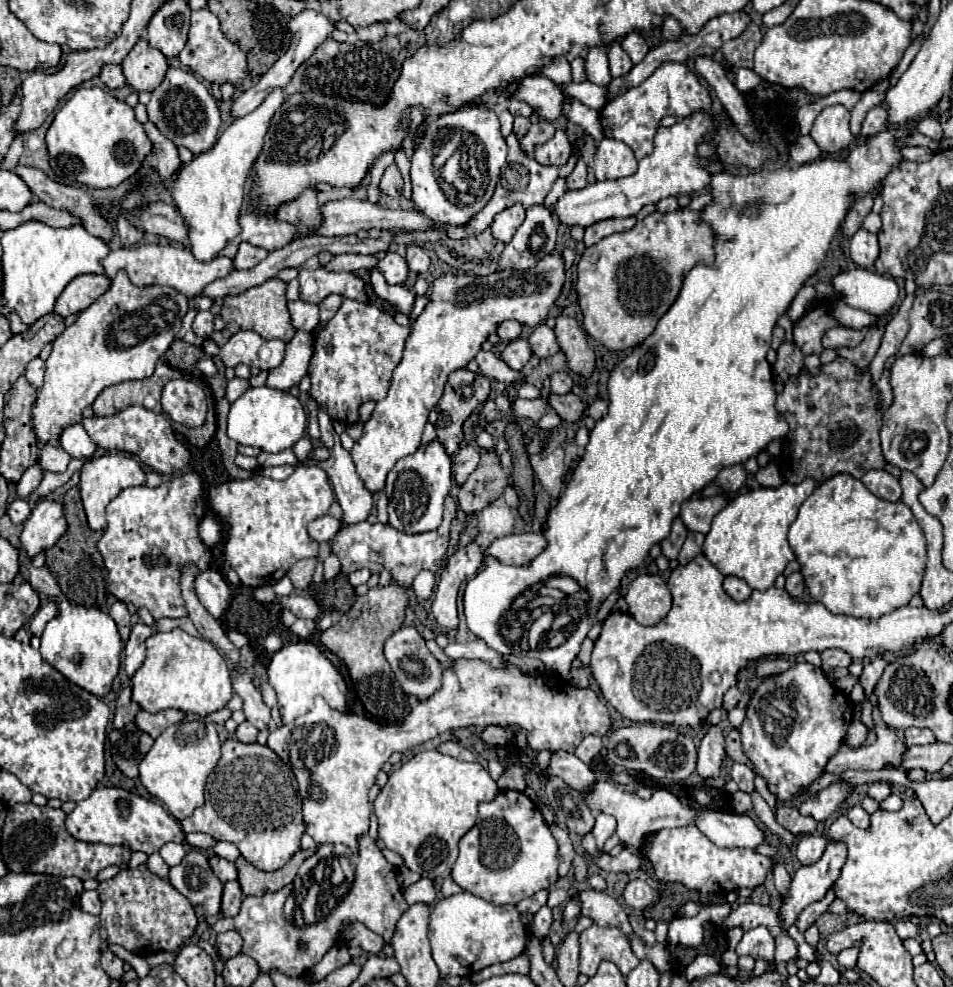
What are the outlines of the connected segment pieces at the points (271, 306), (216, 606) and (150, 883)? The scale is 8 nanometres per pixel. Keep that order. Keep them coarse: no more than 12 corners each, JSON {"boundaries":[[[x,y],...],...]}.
{"boundaries":[[[270,278],[226,296],[226,328],[210,338],[224,346],[252,330],[264,340],[290,342],[296,334],[286,282]],[[206,570],[196,578],[196,596],[214,620],[230,604],[222,574]],[[148,868],[100,882],[100,936],[148,958],[196,930]]]}

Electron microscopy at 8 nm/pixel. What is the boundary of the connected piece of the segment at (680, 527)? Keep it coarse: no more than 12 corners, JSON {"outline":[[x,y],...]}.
{"outline":[[680,518],[672,524],[670,536],[660,544],[668,560],[676,560],[688,536]]}

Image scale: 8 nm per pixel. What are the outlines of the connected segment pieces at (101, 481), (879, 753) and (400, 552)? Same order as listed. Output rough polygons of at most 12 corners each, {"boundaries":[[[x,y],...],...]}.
{"boundaries":[[[106,452],[80,468],[80,496],[92,530],[106,528],[106,506],[142,486],[142,466]],[[871,702],[860,719],[876,732],[872,746],[842,746],[826,772],[900,766],[906,744],[894,730],[874,726]],[[456,502],[432,532],[344,526],[332,538],[344,574],[388,568],[410,588],[420,570],[442,568]]]}

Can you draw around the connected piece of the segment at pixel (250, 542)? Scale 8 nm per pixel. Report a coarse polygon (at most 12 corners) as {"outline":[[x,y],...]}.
{"outline":[[322,468],[210,490],[244,586],[318,556],[306,524],[334,490]]}

